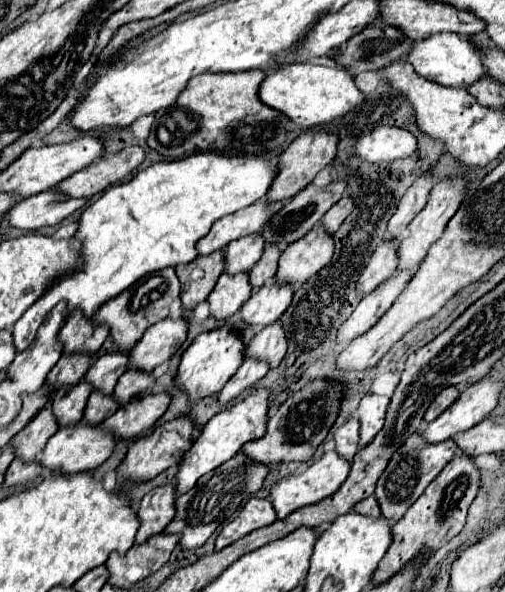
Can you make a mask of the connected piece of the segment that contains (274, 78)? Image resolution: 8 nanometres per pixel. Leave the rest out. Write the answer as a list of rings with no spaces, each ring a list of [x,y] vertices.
[[[298,62],[268,74],[264,80],[264,86],[260,84],[258,96],[270,108],[286,112],[286,116],[304,130],[326,126],[328,122],[346,116],[352,108],[364,102],[364,94],[356,86],[356,80],[352,74],[348,74],[346,70],[312,64],[312,62]]]

